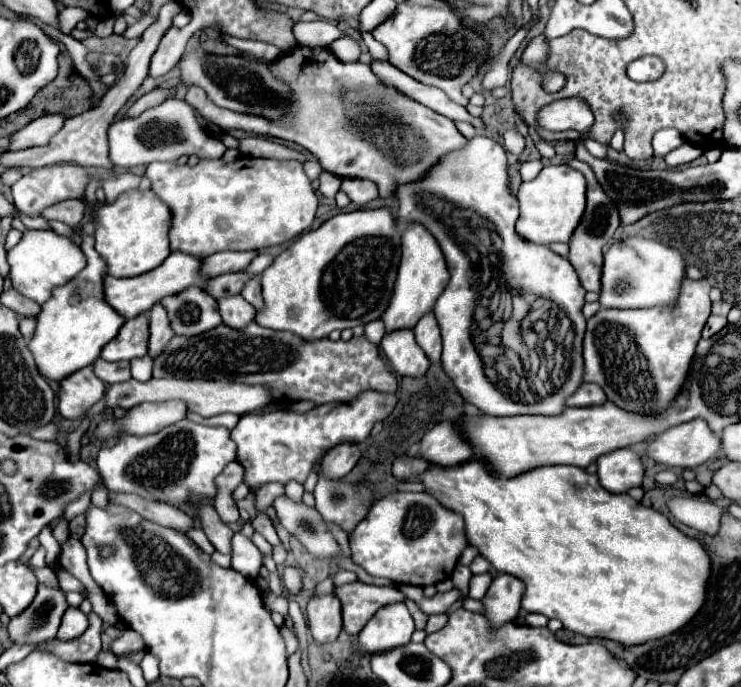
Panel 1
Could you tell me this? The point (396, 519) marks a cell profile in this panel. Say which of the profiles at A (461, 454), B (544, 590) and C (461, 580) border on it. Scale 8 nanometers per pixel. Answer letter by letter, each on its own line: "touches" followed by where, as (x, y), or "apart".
A: apart
B: touches (453, 511)
C: touches (454, 569)

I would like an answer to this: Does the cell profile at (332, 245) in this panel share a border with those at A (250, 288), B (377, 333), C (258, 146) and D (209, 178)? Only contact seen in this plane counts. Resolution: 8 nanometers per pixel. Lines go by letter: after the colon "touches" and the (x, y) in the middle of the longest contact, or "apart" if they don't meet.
A: touches (260, 293)
B: touches (372, 321)
C: apart
D: touches (299, 236)

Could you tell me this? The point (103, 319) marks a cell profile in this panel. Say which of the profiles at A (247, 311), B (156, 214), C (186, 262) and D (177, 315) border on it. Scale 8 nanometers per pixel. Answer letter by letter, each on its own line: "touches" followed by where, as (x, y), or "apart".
A: apart
B: touches (99, 255)
C: touches (108, 303)
D: apart

